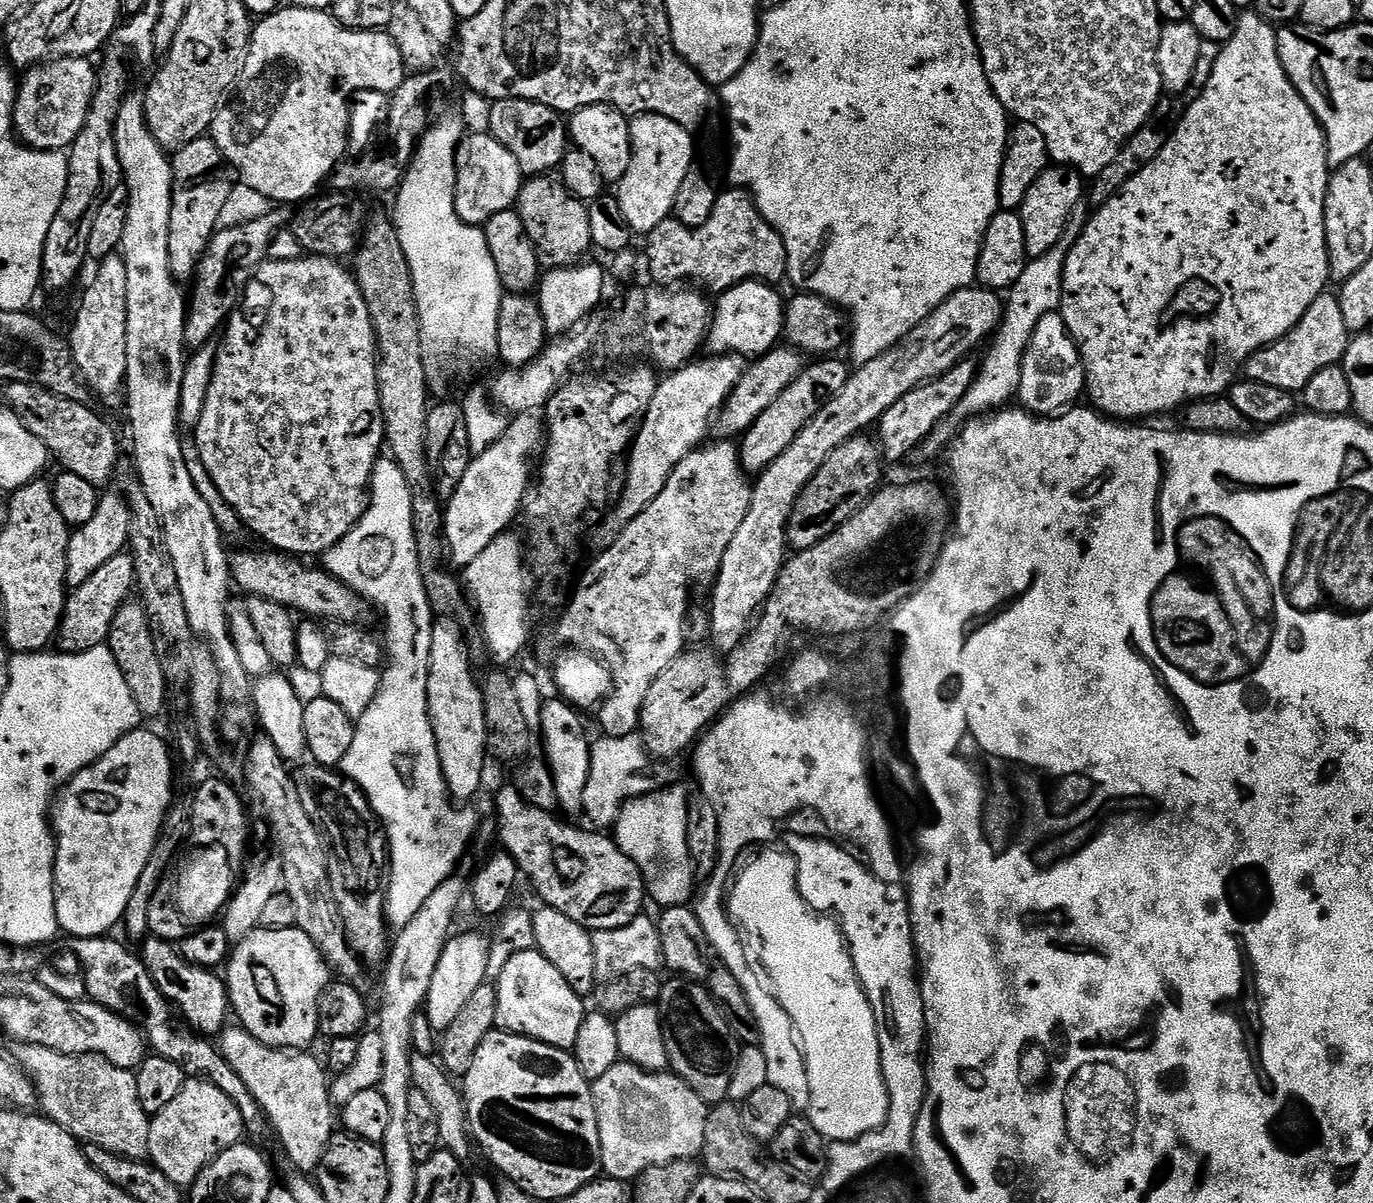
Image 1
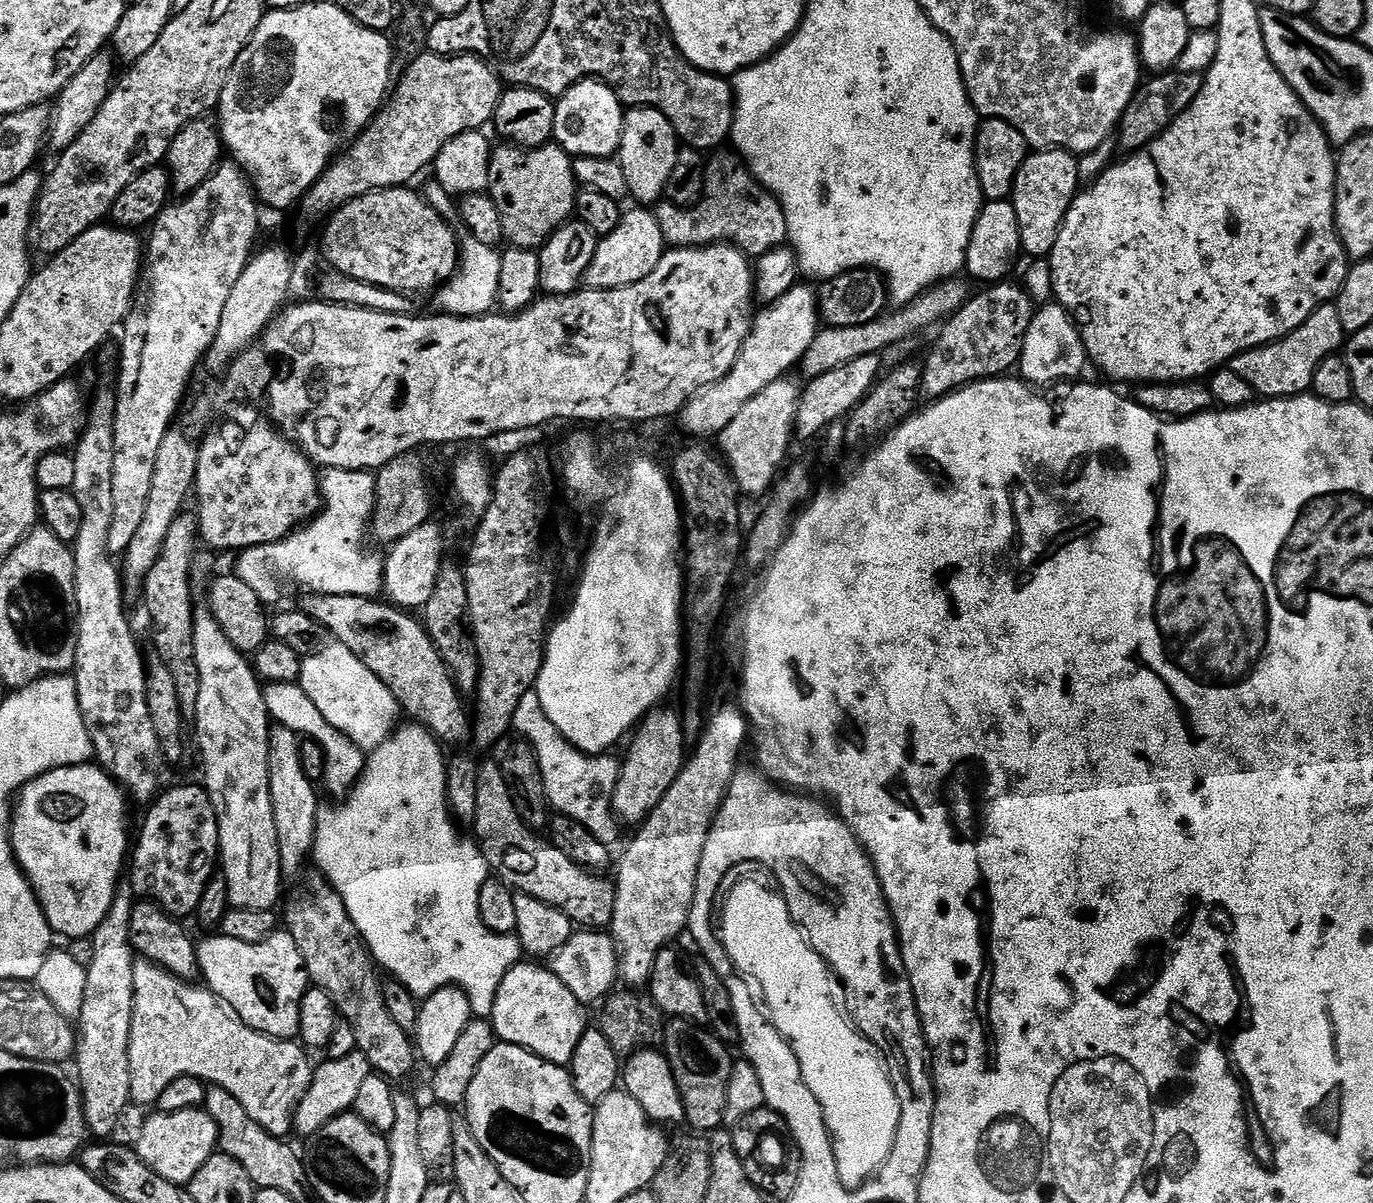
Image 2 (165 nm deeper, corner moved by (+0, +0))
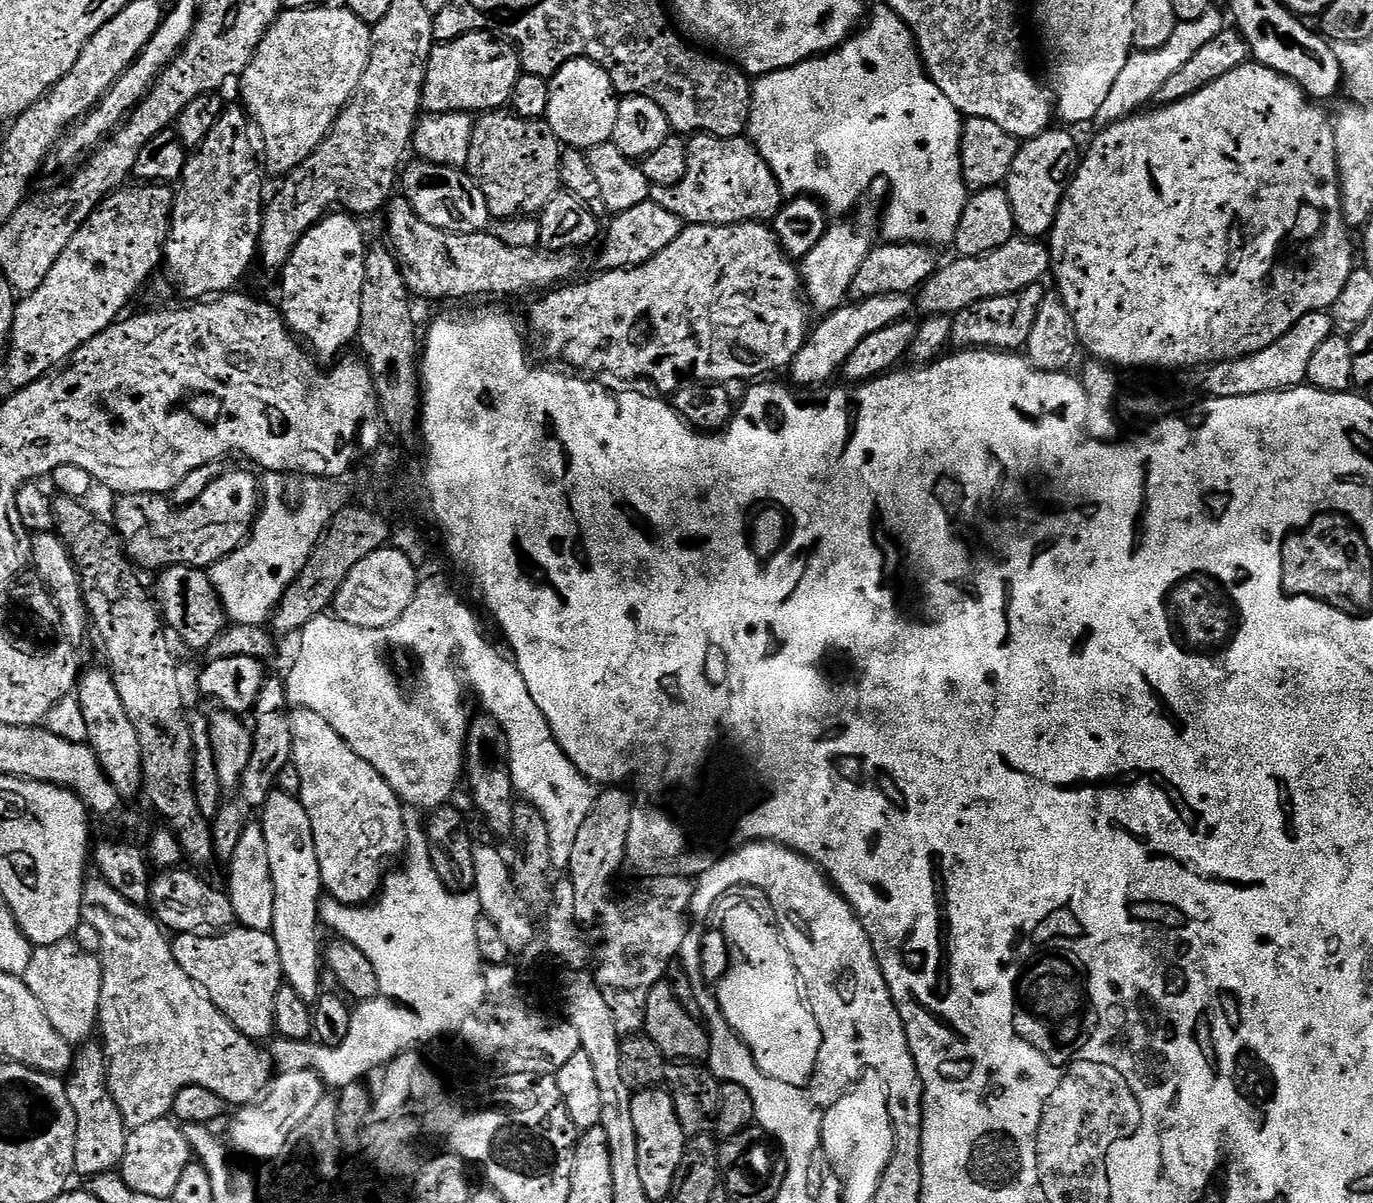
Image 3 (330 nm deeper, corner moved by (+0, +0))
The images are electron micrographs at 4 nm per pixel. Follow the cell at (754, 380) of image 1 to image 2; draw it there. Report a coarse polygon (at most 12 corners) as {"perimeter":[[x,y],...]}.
{"perimeter":[[944,280],[866,326],[821,327],[799,371],[813,380],[935,329],[968,301]]}

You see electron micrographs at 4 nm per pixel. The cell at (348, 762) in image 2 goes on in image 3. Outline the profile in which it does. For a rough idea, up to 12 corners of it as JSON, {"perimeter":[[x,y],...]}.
{"perimeter":[[290,712],[299,798],[335,903],[375,901],[405,805],[314,714]]}

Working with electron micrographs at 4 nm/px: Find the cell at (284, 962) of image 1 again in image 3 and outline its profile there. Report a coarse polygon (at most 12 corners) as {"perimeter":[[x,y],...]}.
{"perimeter":[[182,932],[178,966],[239,1032],[276,1032],[285,978],[271,932]]}

